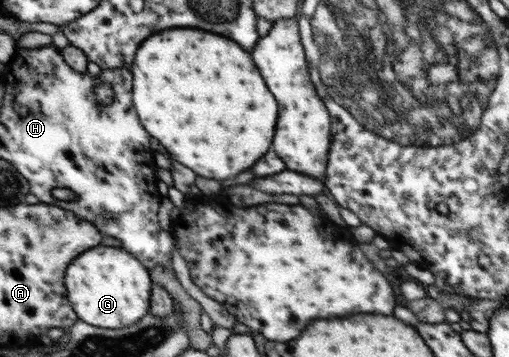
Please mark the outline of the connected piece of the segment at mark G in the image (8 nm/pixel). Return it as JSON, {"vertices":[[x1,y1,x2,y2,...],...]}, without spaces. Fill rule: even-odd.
{"vertices":[[94,247,78,255,66,267,66,298,76,312,77,320,104,329,123,329,143,319,150,311,153,282,140,260,118,247]]}

